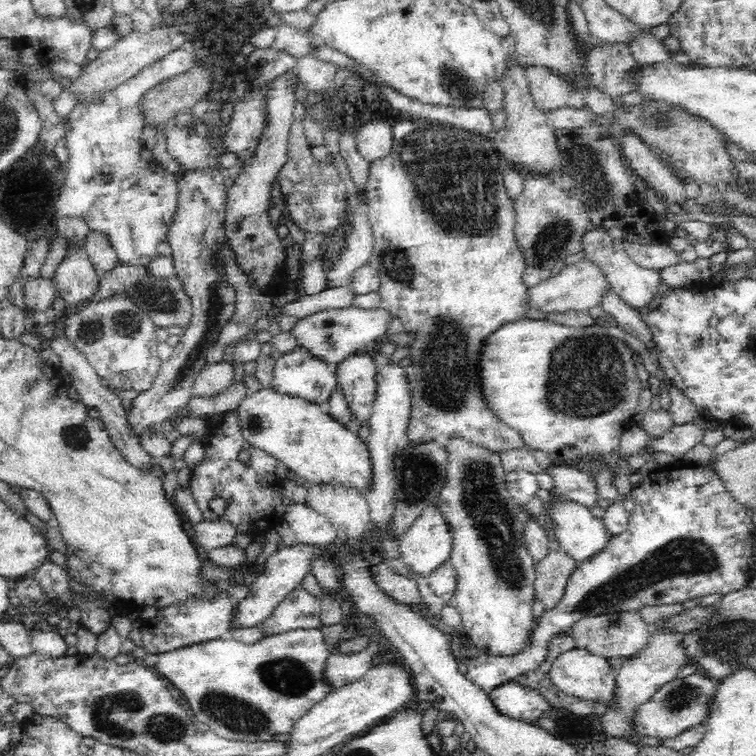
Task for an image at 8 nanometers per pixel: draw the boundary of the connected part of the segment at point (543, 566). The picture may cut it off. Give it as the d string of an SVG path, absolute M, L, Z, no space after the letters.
M550 509L540 514L543 527L549 543L545 555L535 562L535 599L545 608L545 611L556 609L567 592L568 580L572 572L580 566L560 545L560 539L554 533L554 521Z

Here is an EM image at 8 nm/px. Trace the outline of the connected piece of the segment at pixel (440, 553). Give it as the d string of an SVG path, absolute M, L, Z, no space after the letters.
M438 504L428 505L420 513L420 516L410 525L410 528L400 536L400 551L402 551L402 562L410 566L412 572L420 576L428 576L441 564L450 559L452 544L454 544L454 533L446 515Z

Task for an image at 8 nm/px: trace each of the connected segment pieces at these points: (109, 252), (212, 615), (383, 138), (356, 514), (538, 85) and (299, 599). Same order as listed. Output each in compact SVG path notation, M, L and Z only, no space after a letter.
M90 230L81 247L96 270L108 272L121 264L108 235L103 232Z
M222 592L221 596L212 603L189 601L182 605L159 610L155 618L143 621L140 632L145 650L149 654L167 654L180 650L180 648L221 639L226 632L229 632L232 620L234 620L234 610L236 610L236 606L231 604L229 597L229 593Z
M378 122L360 128L356 138L358 153L369 163L386 159L393 150L393 127Z
M311 483L305 503L324 515L341 537L354 541L370 532L368 501L353 488Z
M525 67L525 77L536 109L542 112L563 107L584 108L585 96L573 86L544 67Z
M299 586L288 593L271 617L264 620L257 628L268 637L293 631L321 630L323 626L321 604L320 598L312 596Z

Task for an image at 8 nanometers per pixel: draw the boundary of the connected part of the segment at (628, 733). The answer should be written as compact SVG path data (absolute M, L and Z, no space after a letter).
M658 618L650 624L650 636L646 640L646 648L640 649L632 658L624 660L624 664L617 670L616 702L606 707L606 713L601 717L601 724L607 737L636 740L638 734L634 733L631 725L633 710L645 700L648 700L661 686L675 680L678 672L691 664L688 648L685 644L685 634L667 628L669 622L666 618Z

